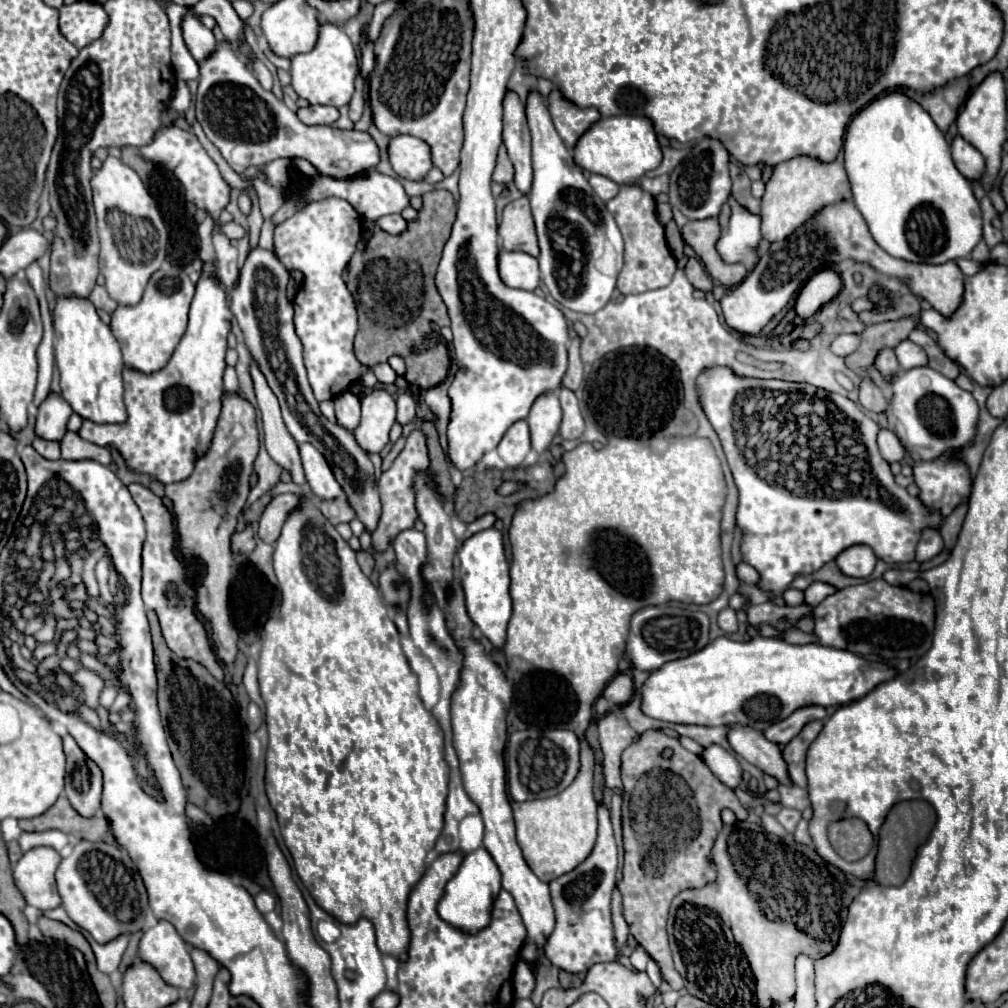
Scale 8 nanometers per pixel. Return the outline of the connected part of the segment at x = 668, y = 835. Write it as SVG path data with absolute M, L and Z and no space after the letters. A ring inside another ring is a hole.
M646 730L640 740L628 746L622 754L622 780L624 788L632 788L628 798L628 810L630 810L630 826L636 838L636 850L628 850L628 862L624 862L624 876L618 882L618 888L624 898L624 918L630 926L630 934L636 938L636 942L658 962L664 980L674 988L684 988L684 978L676 972L672 964L672 952L668 946L668 934L666 934L666 918L670 902L676 894L688 888L702 888L716 880L716 866L712 860L712 846L722 830L720 812L722 808L730 808L736 812L738 820L746 820L748 812L736 798L734 790L724 786L704 764L704 760L686 748L676 738L666 736L662 730ZM670 748L672 756L662 758L662 750Z

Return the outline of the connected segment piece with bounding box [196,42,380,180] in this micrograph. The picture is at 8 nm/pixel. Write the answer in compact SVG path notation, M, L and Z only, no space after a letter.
M218 42L216 50L206 60L200 62L200 78L198 78L198 92L196 92L196 120L204 128L208 140L220 150L224 160L241 177L248 166L264 166L276 158L290 158L290 160L304 158L318 170L318 174L336 180L350 180L350 178L364 176L380 162L380 150L368 132L302 124L298 116L282 100L278 100L272 92L260 86L256 76L236 56L230 42Z

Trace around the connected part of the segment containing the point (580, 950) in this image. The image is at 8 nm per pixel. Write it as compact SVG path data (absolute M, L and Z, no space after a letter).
M604 804L598 806L598 840L592 854L572 872L558 876L550 882L552 904L556 912L556 928L544 944L544 956L558 968L578 974L586 972L598 962L618 960L618 948L612 930L610 896L616 886L618 850L612 834L610 812Z

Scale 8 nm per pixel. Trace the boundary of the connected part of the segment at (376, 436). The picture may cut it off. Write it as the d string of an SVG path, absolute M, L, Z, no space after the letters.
M374 388L372 394L362 398L362 420L360 426L354 430L356 442L362 446L364 452L380 452L388 444L388 434L392 424L396 422L396 400L384 388Z

